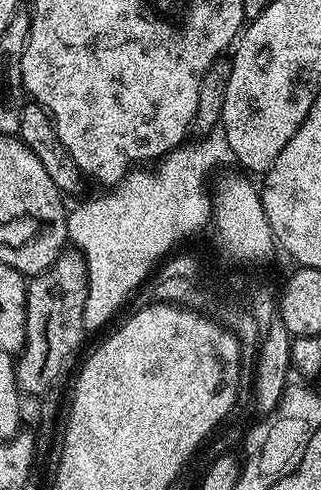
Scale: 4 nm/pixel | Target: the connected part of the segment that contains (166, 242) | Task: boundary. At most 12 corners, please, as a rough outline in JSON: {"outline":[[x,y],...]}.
{"outline":[[215,129],[66,217],[94,333],[212,219]]}

